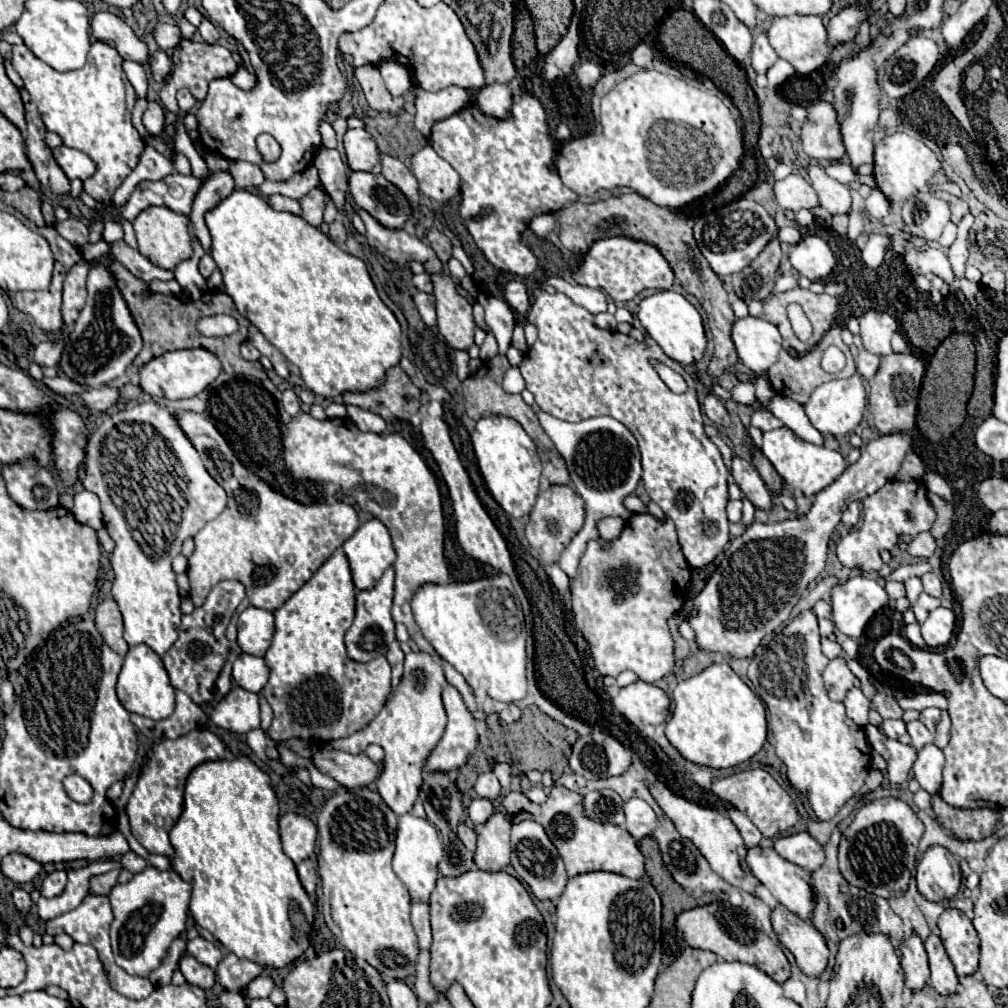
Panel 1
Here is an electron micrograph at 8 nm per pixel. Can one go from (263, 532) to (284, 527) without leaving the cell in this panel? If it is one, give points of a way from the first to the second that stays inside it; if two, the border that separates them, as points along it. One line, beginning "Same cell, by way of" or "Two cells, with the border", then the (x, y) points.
Same cell, by way of (272, 527)

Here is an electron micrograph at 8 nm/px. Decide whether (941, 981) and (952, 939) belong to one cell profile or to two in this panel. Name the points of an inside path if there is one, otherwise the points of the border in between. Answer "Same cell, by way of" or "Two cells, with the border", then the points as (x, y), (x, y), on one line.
Two cells, with the border (939, 934), (947, 951), (947, 956), (949, 956), (949, 960), (953, 963), (955, 972), (959, 977)

